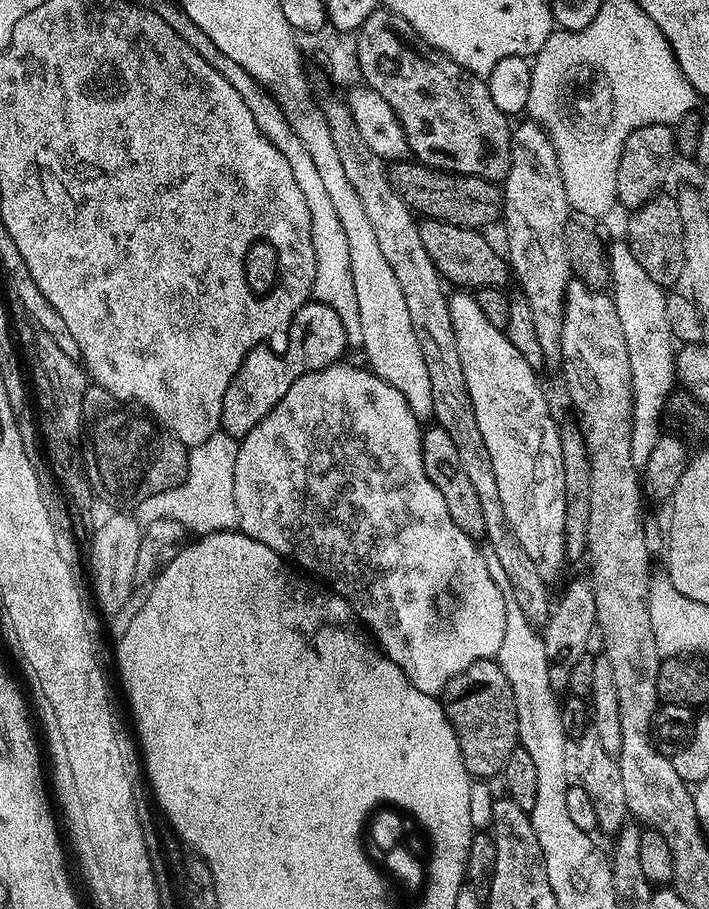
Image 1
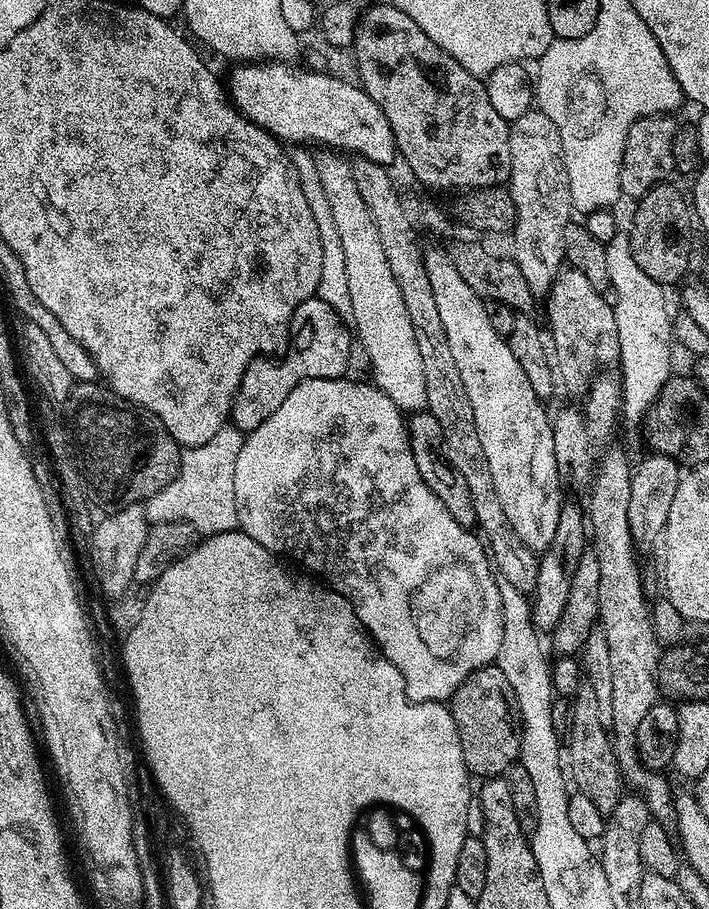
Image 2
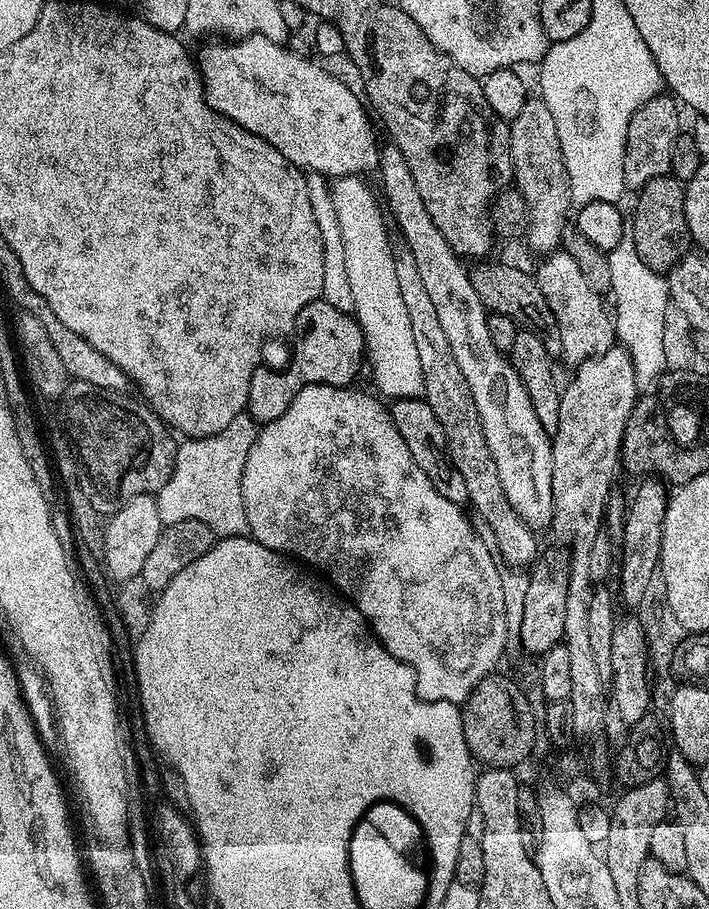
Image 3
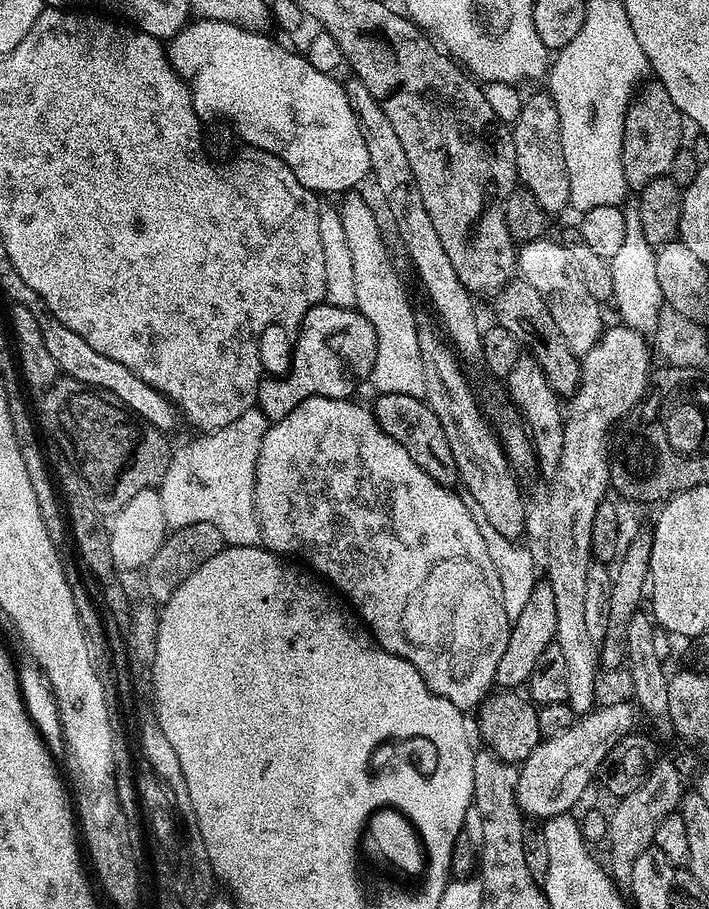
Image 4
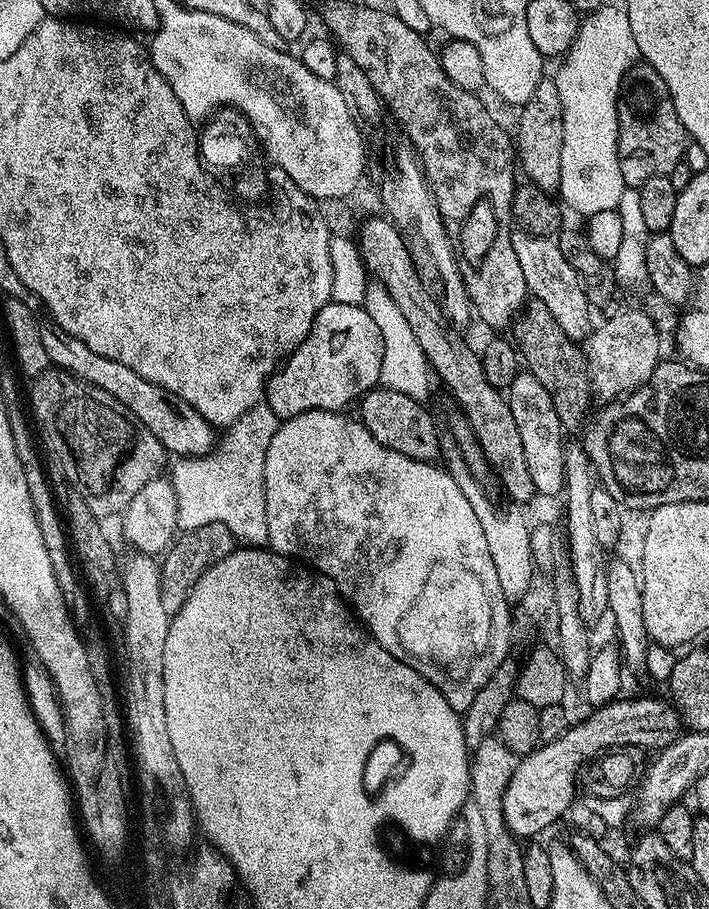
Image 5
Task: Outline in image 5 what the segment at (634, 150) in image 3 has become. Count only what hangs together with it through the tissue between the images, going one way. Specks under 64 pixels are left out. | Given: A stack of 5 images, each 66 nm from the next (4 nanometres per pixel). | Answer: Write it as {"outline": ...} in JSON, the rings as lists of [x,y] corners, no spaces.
{"outline":[[[643,62],[633,64],[620,84],[620,96],[616,100],[618,110],[618,166],[622,166],[622,178],[629,188],[639,188],[649,178],[668,176],[674,166],[685,159],[685,149],[690,137],[685,132],[674,110],[670,90],[662,82],[662,74],[654,66]]]}

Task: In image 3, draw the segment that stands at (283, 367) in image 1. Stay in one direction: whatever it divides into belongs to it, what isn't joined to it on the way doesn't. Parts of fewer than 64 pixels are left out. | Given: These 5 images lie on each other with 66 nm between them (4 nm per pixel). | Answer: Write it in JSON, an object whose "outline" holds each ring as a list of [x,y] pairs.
{"outline":[[[323,298],[310,302],[310,306],[306,306],[300,311],[294,323],[294,332],[295,330],[296,345],[292,348],[292,361],[289,362],[288,369],[285,372],[276,373],[271,372],[267,366],[261,366],[250,378],[246,412],[256,421],[257,425],[263,426],[274,422],[274,418],[282,418],[282,414],[286,414],[286,406],[290,406],[290,402],[294,402],[298,390],[302,390],[307,384],[329,384],[339,388],[351,385],[352,379],[360,372],[360,364],[362,368],[365,363],[364,335],[355,315],[342,310],[334,310],[334,306],[330,306]]]}

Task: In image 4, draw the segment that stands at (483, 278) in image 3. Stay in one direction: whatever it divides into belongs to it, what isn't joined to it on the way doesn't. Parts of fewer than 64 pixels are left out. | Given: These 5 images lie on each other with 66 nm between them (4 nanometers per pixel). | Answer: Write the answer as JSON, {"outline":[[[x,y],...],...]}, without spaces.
{"outline":[[[514,278],[496,295],[491,304],[496,311],[495,323],[510,330],[510,334],[514,334],[514,338],[520,343],[521,349],[537,360],[542,366],[546,382],[553,387],[559,397],[571,398],[580,385],[581,357],[575,356],[570,350],[562,330],[558,330],[554,323],[554,317],[550,314],[546,302],[542,302],[542,294],[538,294],[538,290],[530,286],[530,282],[523,278]]]}

